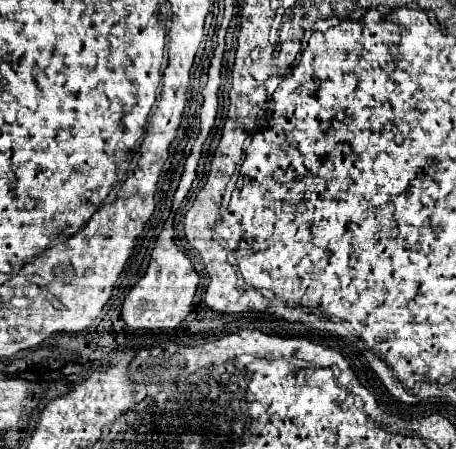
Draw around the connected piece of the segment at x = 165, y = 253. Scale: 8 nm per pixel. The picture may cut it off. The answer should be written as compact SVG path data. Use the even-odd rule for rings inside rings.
M156 243L142 279L130 289L122 305L122 319L130 329L174 329L190 313L198 287L198 273L190 259L172 243Z

